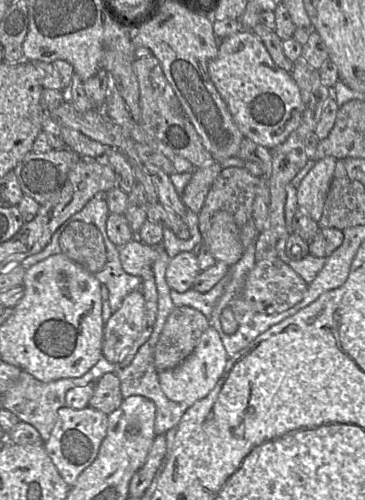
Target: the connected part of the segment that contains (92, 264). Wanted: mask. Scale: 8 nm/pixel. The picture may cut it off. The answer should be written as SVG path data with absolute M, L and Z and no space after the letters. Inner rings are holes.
M73 221L59 238L61 253L92 274L106 263L106 247L101 232L93 224Z

